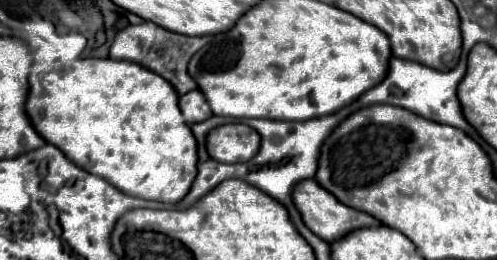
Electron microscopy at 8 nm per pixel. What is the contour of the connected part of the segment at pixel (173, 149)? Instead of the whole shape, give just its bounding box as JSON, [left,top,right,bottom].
[26,59,198,203]

